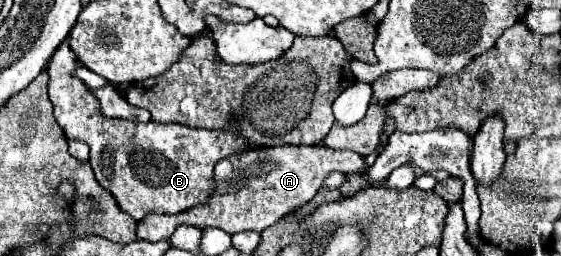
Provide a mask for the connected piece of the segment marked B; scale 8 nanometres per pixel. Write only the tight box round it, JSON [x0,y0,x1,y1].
[48,38,248,220]

